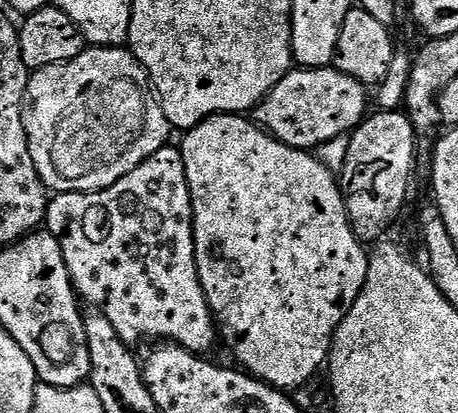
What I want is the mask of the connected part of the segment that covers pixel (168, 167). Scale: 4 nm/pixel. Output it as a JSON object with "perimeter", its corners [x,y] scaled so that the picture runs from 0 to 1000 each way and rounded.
{"perimeter":[[[391,356],[347,358],[319,392],[310,392],[299,407],[284,412],[284,421],[275,421],[258,441],[249,441],[249,450],[225,455],[221,465],[135,465],[116,472],[105,489],[100,552],[122,579],[127,596],[135,596],[144,654],[153,663],[157,695],[164,697],[168,719],[186,738],[192,734],[192,741],[231,760],[231,770],[240,770],[249,799],[258,799],[258,818],[266,818],[266,828],[275,828],[282,838],[299,838],[297,833],[310,831],[312,823],[365,828],[391,833],[395,843],[430,857],[454,857],[454,850],[476,833],[476,785],[463,763],[450,712],[441,702],[441,683],[432,673],[428,579],[419,564],[419,482],[406,441],[402,385]]]}

